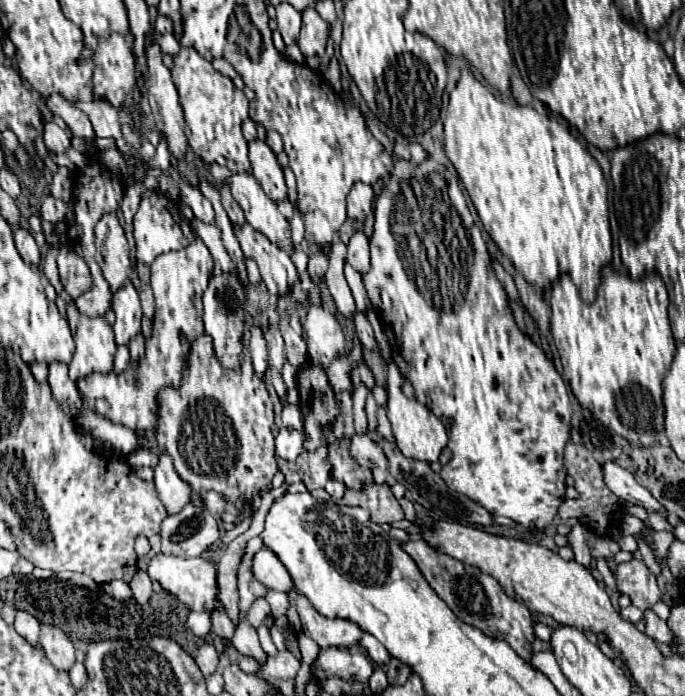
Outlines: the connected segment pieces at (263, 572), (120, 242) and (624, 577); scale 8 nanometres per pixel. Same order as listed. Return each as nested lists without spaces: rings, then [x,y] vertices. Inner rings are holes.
[[[259,550],[253,556],[253,576],[269,590],[277,592],[289,592],[293,590],[293,582],[289,578],[289,572],[279,562],[279,558],[271,550]]]
[[[105,214],[105,218],[97,222],[95,248],[97,248],[97,254],[101,256],[99,266],[101,266],[103,278],[109,284],[111,294],[129,286],[129,274],[131,274],[129,246],[127,246],[123,226],[119,224],[115,214]]]
[[[641,560],[617,564],[613,574],[617,580],[617,588],[623,588],[623,592],[631,598],[631,604],[635,604],[637,608],[647,610],[661,600],[657,580]]]

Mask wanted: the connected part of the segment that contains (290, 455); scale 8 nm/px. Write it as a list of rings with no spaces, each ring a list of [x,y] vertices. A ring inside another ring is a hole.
[[[283,428],[279,430],[277,438],[275,438],[275,452],[279,458],[295,462],[295,458],[305,452],[305,440],[307,434],[305,430],[291,430],[291,428]]]

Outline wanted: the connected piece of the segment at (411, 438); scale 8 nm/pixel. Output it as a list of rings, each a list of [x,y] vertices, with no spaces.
[[[389,362],[389,370],[387,370],[387,394],[389,394],[387,418],[391,422],[395,442],[407,458],[415,458],[415,460],[421,460],[421,462],[437,462],[441,450],[447,446],[447,430],[445,430],[443,422],[437,416],[433,416],[433,412],[427,406],[423,406],[415,400],[413,386],[409,382],[405,382],[405,384],[403,382],[405,382],[405,378],[401,376],[397,364]]]

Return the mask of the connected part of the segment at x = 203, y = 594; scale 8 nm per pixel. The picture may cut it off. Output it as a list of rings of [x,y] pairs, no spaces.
[[[157,554],[149,562],[149,578],[157,580],[167,592],[175,594],[189,610],[193,612],[225,612],[219,600],[219,586],[217,586],[217,570],[215,564],[203,556],[197,558],[179,558],[179,556],[165,556]]]

